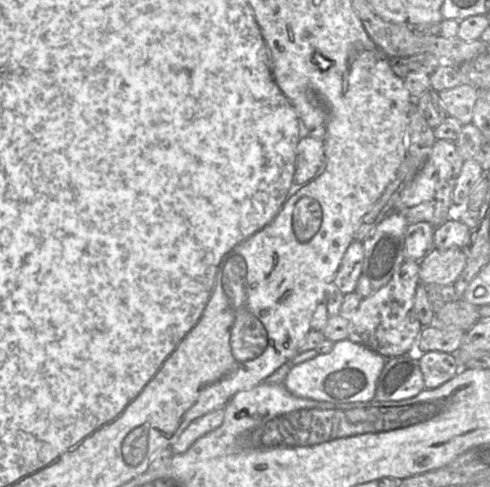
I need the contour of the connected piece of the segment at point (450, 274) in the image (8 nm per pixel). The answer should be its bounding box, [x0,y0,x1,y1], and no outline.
[419,248,467,285]

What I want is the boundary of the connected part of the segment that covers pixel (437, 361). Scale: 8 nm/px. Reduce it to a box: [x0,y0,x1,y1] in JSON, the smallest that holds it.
[418,351,459,389]

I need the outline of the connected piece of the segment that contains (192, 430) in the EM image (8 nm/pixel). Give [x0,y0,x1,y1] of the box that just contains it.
[170,409,224,455]

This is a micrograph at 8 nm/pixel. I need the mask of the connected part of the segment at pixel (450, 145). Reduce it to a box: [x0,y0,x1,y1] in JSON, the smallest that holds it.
[394,139,463,228]

